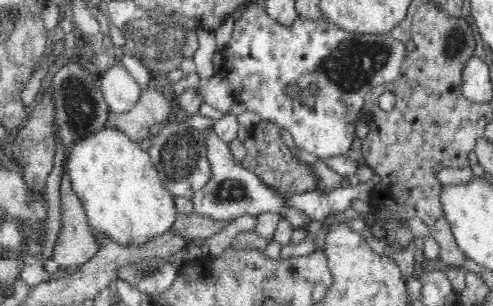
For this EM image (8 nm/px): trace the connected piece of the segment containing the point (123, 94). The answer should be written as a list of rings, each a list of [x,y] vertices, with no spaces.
[[[117,63],[100,77],[100,92],[110,113],[124,113],[138,102],[142,89],[124,65]]]

